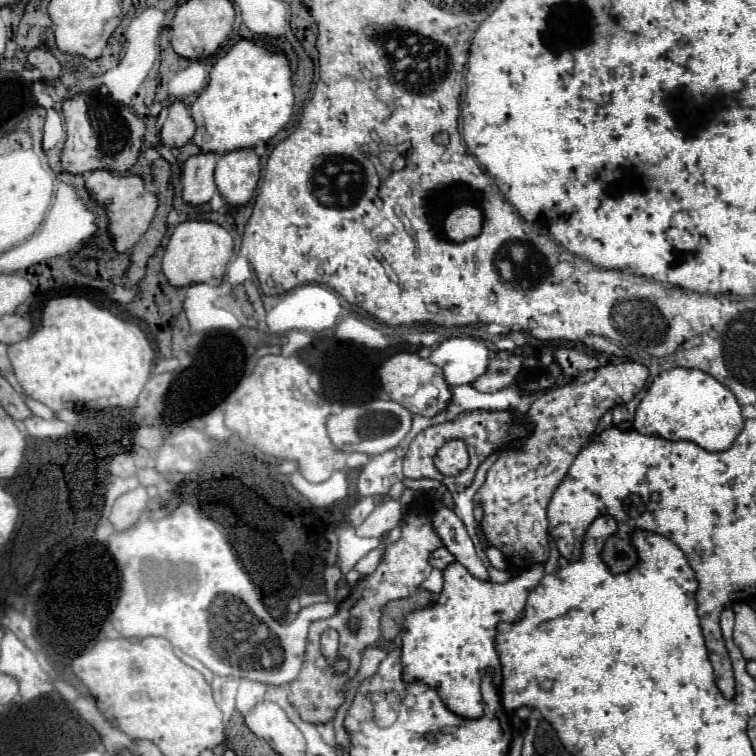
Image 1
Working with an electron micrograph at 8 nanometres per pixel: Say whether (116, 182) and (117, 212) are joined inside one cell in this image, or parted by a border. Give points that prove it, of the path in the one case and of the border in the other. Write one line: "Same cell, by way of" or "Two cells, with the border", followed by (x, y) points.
Same cell, by way of (122, 197)

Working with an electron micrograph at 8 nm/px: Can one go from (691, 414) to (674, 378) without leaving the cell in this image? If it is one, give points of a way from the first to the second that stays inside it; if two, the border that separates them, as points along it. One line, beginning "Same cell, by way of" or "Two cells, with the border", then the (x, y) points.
Same cell, by way of (687, 404)

